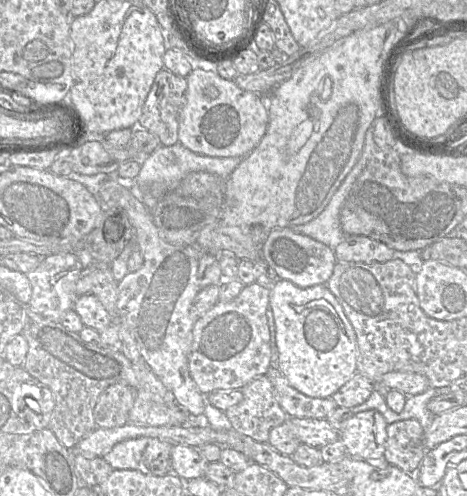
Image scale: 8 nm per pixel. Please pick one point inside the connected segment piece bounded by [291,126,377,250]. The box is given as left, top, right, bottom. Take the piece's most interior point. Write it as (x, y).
(325, 228)

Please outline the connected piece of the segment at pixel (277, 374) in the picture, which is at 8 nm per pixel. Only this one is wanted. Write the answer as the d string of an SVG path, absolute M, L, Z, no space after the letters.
M272 365L269 368L266 376L273 386L277 402L288 417L296 417L300 419L326 419L330 413L338 407L331 397L311 398L294 389L276 365Z

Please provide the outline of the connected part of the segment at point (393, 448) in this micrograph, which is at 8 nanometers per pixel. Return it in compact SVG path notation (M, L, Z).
M407 419L387 424L384 460L408 474L415 474L427 449L424 447L424 430L415 419Z

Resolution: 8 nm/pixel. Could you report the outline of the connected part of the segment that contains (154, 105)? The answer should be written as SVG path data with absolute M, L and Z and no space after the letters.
M162 69L155 77L138 128L156 135L162 146L178 143L179 112L185 102L186 78Z

